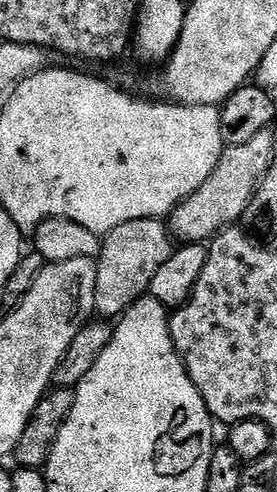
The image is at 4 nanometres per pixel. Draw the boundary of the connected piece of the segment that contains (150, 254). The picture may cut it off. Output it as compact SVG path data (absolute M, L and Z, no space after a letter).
M161 218L134 219L130 223L122 223L122 227L114 227L114 231L103 238L100 256L95 258L95 316L100 319L120 318L138 298L148 293L158 267L170 259L173 248L174 238Z

